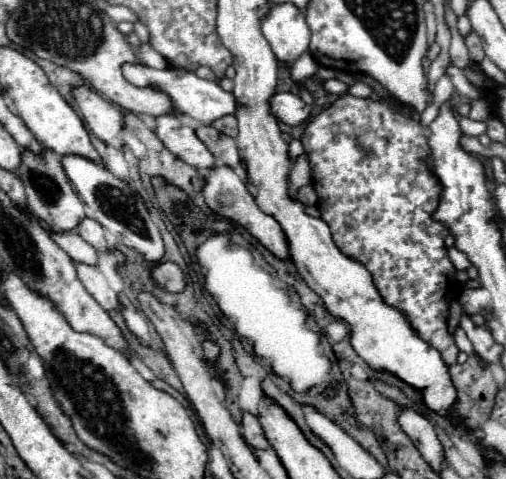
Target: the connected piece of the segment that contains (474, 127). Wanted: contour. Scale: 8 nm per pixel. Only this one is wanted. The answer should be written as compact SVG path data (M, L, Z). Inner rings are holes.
M456 113L456 117L458 117L458 121L460 121L460 127L462 127L462 133L464 135L480 135L480 133L486 133L486 123L482 123L482 121L472 121L472 119L468 119L468 117L460 117L458 113Z

